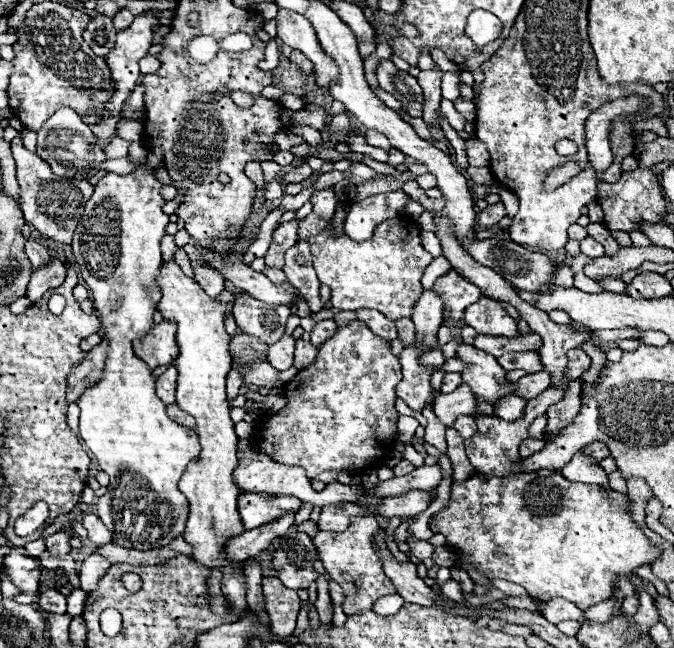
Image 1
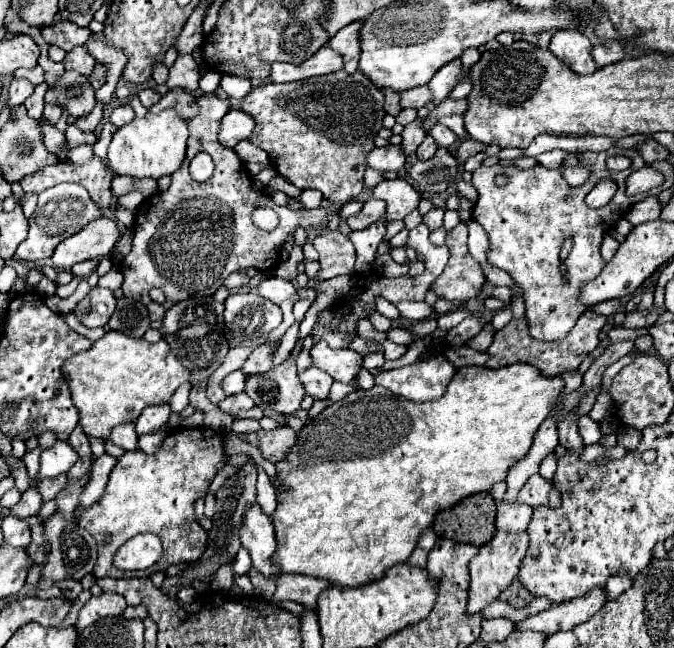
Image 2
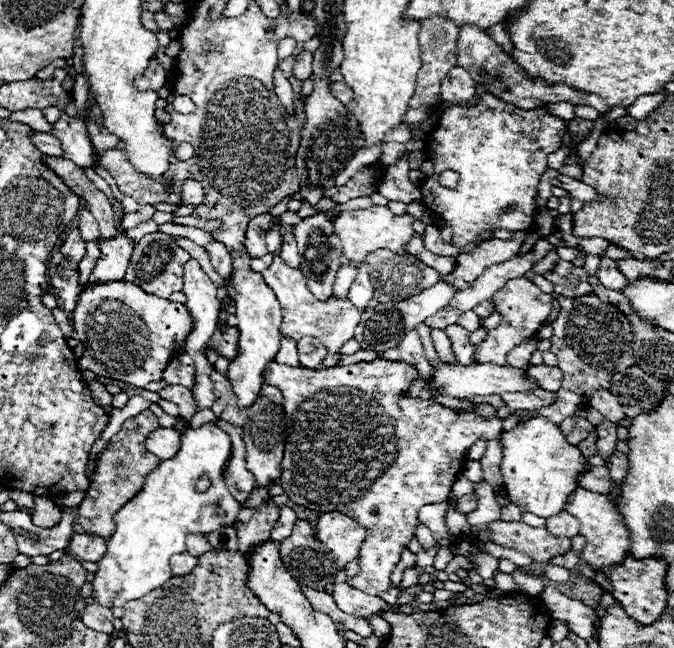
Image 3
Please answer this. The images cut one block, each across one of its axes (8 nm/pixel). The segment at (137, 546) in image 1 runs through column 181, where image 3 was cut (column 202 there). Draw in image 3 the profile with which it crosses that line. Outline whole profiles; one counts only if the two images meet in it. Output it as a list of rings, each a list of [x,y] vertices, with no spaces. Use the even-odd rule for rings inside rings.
[[[208,422],[200,428],[188,428],[180,434],[178,454],[170,460],[162,460],[160,466],[144,478],[142,490],[114,514],[116,532],[110,536],[106,556],[102,556],[102,562],[98,562],[98,570],[94,576],[92,596],[96,596],[98,604],[108,606],[108,608],[124,606],[126,602],[142,598],[148,592],[164,586],[168,582],[166,578],[170,578],[170,556],[186,552],[188,534],[210,534],[218,528],[248,522],[254,516],[252,508],[242,506],[242,502],[236,502],[228,494],[222,472],[230,460],[230,452],[232,452],[230,436],[222,428],[218,428],[214,422]],[[204,474],[210,478],[212,486],[206,492],[196,492],[196,482]]]

